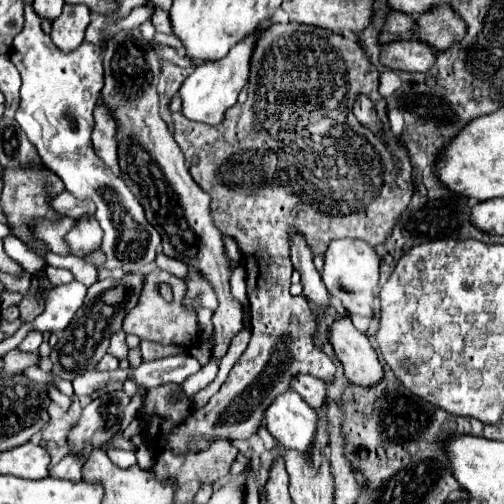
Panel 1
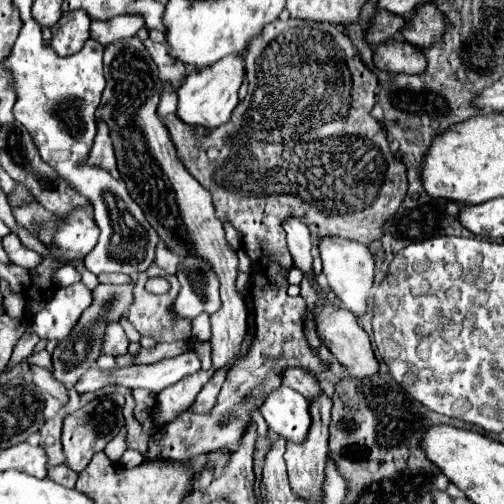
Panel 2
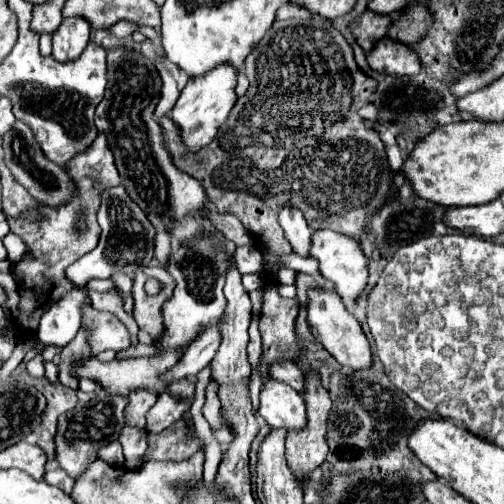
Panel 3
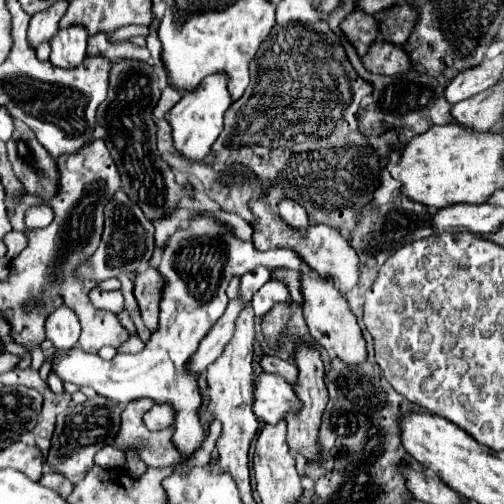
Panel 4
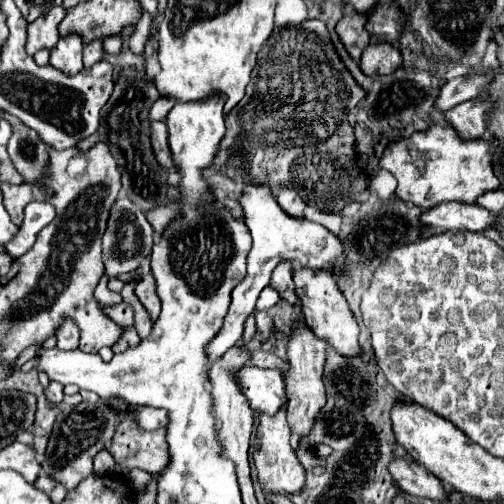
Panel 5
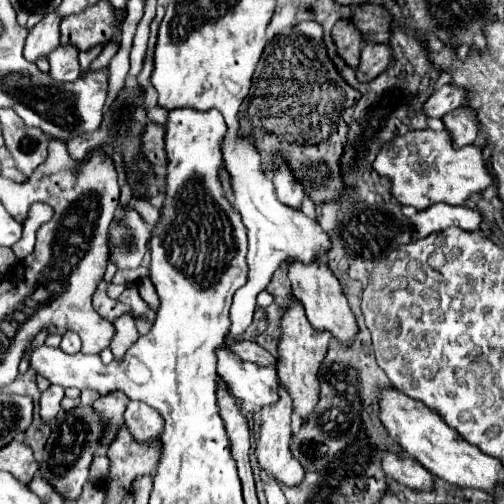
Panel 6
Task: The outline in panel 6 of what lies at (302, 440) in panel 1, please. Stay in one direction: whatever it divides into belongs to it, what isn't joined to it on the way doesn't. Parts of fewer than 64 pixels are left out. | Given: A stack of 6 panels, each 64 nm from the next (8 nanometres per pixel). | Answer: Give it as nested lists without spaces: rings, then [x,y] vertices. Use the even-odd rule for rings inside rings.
[[[222,348],[218,352],[218,376],[226,382],[226,386],[230,388],[230,392],[246,408],[264,408],[264,406],[272,406],[272,404],[278,402],[280,380],[278,380],[276,368],[272,368],[272,366],[262,368],[262,366],[252,364],[252,362],[242,362],[234,352],[230,352],[228,348]]]

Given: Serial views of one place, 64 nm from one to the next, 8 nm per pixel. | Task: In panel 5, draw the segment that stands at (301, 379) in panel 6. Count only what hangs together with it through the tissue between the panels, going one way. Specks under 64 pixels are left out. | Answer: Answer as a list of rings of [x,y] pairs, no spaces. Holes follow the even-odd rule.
[[[302,322],[294,334],[290,336],[288,342],[288,372],[284,372],[284,380],[286,380],[286,388],[288,388],[288,426],[292,430],[292,434],[296,434],[298,438],[304,438],[310,434],[316,416],[320,412],[320,408],[324,408],[326,404],[326,388],[322,382],[322,374],[324,374],[324,362],[326,362],[326,348],[328,344],[324,344],[324,340],[316,338],[308,326]]]

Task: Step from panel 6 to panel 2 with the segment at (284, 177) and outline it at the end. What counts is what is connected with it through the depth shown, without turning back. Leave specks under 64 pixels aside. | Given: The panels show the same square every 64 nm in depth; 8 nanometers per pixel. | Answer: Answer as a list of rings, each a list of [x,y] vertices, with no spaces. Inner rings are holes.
[[[288,218],[288,220],[284,220],[284,230],[286,230],[288,250],[292,254],[294,266],[300,268],[308,276],[316,294],[324,294],[324,288],[316,282],[316,274],[312,270],[312,236],[310,236],[308,228],[300,220]]]

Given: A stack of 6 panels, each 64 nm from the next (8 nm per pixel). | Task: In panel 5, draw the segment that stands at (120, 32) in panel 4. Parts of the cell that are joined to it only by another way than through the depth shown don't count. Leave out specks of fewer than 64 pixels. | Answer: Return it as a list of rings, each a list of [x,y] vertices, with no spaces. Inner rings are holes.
[[[122,35],[107,37],[103,40],[103,46],[106,53],[116,54],[121,51],[122,48]]]

